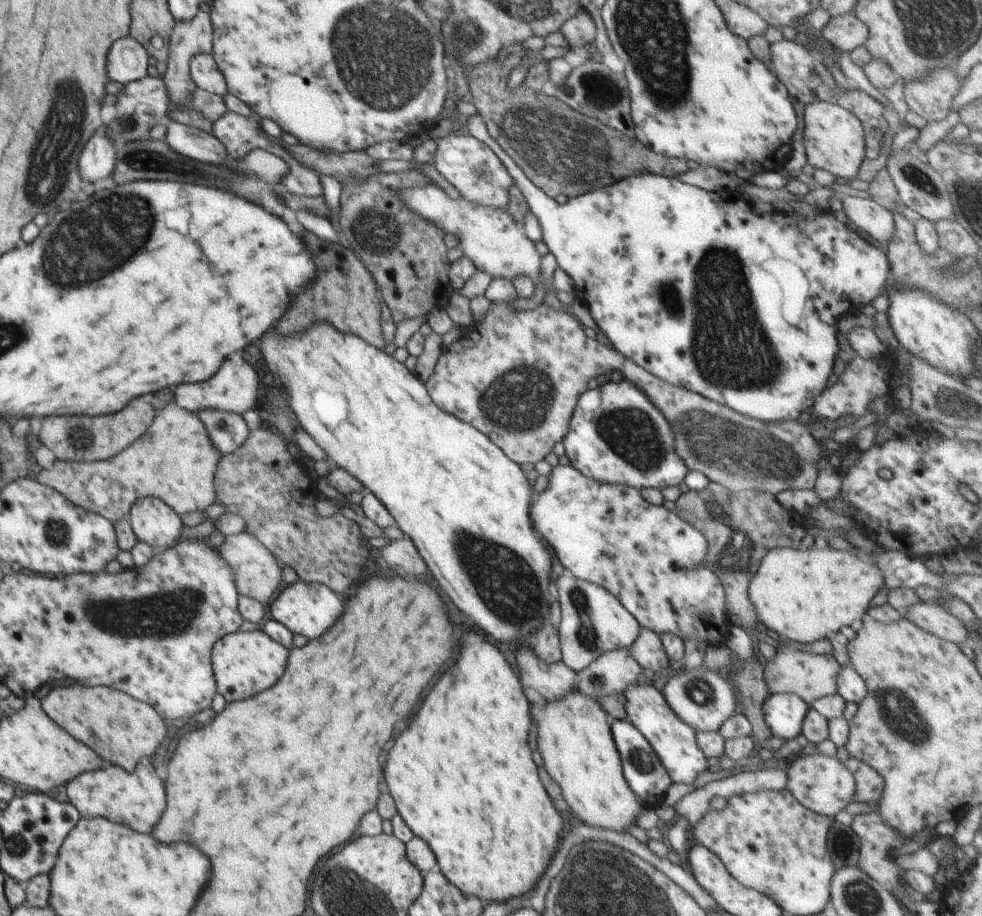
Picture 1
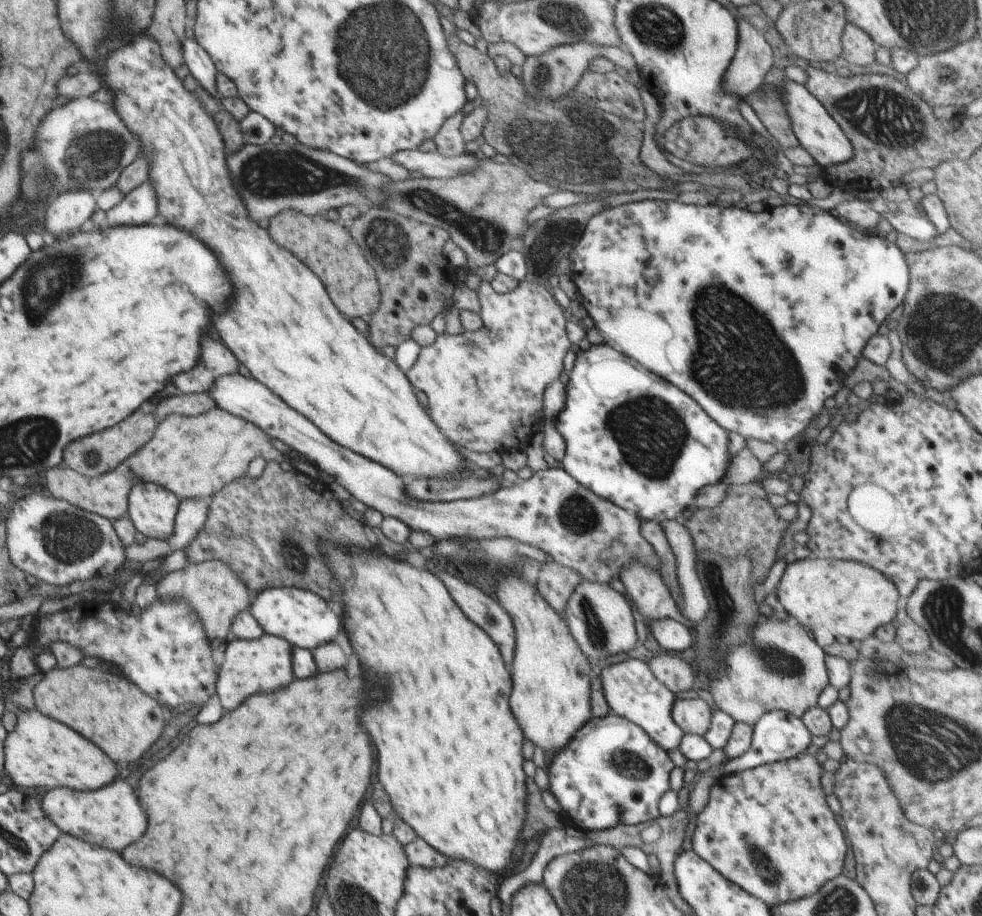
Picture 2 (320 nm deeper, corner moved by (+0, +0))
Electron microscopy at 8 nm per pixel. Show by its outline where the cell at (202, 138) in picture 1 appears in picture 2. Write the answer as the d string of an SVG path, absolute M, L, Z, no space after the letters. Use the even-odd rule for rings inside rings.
M146 182L128 192L115 208L107 212L109 226L142 226L160 218L156 208L156 194Z

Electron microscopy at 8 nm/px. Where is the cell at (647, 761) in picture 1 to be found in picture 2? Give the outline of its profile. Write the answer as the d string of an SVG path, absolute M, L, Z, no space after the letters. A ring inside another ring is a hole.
M611 711L603 718L592 718L577 732L574 740L549 758L550 792L562 808L566 825L583 831L598 831L616 827L619 823L637 825L661 817L660 798L670 789L670 776L675 768L669 754L655 744L634 722Z

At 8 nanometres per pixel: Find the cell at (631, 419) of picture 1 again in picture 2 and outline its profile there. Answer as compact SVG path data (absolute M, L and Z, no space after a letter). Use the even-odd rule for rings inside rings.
M606 343L591 346L589 350L580 349L572 370L568 372L570 376L568 385L562 387L562 396L566 400L566 406L554 420L558 432L564 436L566 442L566 454L564 454L562 463L559 466L566 470L581 486L588 488L605 500L610 500L615 506L638 516L641 520L656 520L656 522L662 523L664 520L673 520L680 514L687 515L694 508L693 500L700 488L724 481L727 469L731 465L730 452L728 452L728 440L730 438L728 438L728 431L714 422L688 394L684 394L682 390L678 390L676 386L672 386L670 382L662 380L656 374L640 372L634 364L638 364L638 362L632 362L630 358L616 352L614 348L610 348Z

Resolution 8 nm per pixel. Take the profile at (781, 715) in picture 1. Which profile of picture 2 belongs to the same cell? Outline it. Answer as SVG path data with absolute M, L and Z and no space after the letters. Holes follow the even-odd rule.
M772 710L765 713L753 727L751 748L737 758L727 759L720 767L721 774L741 772L756 766L789 760L806 752L812 741L811 733L806 729L801 719L782 710Z

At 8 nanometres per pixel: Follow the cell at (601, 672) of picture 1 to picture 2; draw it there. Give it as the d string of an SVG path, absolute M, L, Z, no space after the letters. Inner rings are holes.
M628 564L620 572L619 579L626 589L627 600L636 606L647 628L654 620L664 618L684 622L684 616L674 604L674 598L670 596L659 570L644 564Z

